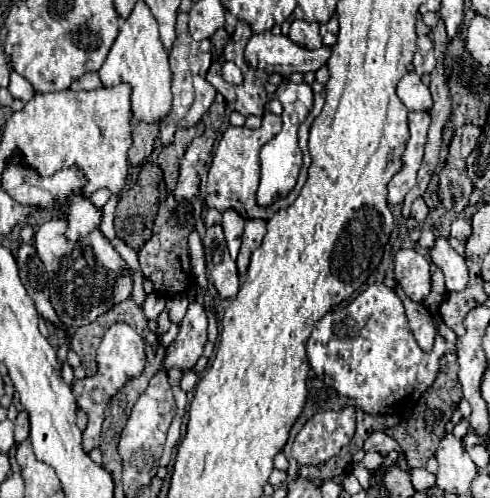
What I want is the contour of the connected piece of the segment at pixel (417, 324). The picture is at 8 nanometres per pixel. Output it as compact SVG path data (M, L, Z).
M397 285L395 287L395 293L399 295L399 299L403 301L405 305L405 311L407 311L407 319L409 319L409 327L419 343L419 347L423 351L431 351L433 349L433 339L435 339L435 323L433 323L433 317L431 313L421 305L421 303L415 303L411 301L403 289Z

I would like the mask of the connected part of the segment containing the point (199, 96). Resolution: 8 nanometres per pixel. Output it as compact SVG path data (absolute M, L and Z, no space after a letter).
M201 75L193 77L193 87L195 87L195 101L193 101L191 109L187 111L187 115L179 121L179 127L193 127L203 117L203 113L211 107L215 93L217 93L215 87L211 83L207 83L207 79Z

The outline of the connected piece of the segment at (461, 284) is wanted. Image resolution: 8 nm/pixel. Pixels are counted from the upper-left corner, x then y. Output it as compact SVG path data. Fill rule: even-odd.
M437 237L435 247L431 249L433 263L443 271L447 291L461 291L469 281L465 259L447 243L447 239Z

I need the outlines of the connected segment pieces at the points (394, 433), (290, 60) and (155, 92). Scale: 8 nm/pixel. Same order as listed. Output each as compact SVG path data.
M447 353L441 357L441 369L435 383L423 393L425 401L419 401L419 405L405 423L387 429L387 433L401 445L409 467L425 467L427 461L435 455L437 443L445 437L445 425L451 419L451 411L457 409L461 397L461 385L457 381L457 357L453 353Z
M265 31L265 33L255 33L249 43L247 43L247 49L245 49L245 61L255 67L255 69L261 69L261 71L267 71L267 73L279 73L279 75L285 75L289 77L291 73L307 73L307 71L317 71L319 67L323 67L327 63L331 55L331 49L329 47L319 47L319 49L305 49L297 43L293 43L289 37L285 35L273 35L271 31Z
M137 3L127 19L121 19L119 35L105 59L105 63L99 69L101 83L107 85L119 85L121 81L127 81L133 87L131 103L133 103L133 121L161 121L169 109L171 109L171 71L169 71L169 57L167 49L163 47L157 31L157 21L151 15L149 7L145 3Z

